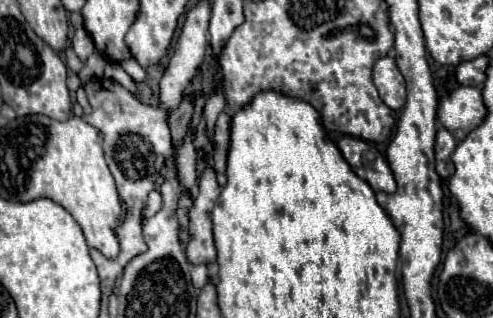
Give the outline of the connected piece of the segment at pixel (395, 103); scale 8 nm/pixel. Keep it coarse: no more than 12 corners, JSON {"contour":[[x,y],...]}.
{"contour":[[392,57],[374,65],[380,99],[400,111],[406,103],[404,77]]}

